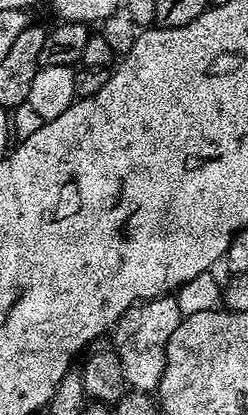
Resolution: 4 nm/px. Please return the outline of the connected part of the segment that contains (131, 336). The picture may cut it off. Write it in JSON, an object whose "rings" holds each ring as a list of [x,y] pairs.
{"rings":[[[165,295],[132,305],[114,326],[110,340],[118,351],[118,359],[122,359],[124,379],[131,388],[141,389],[144,393],[159,390],[162,371],[166,367],[166,343],[170,343],[170,335],[174,335],[174,327],[178,327],[182,316],[180,305],[174,298]]]}

